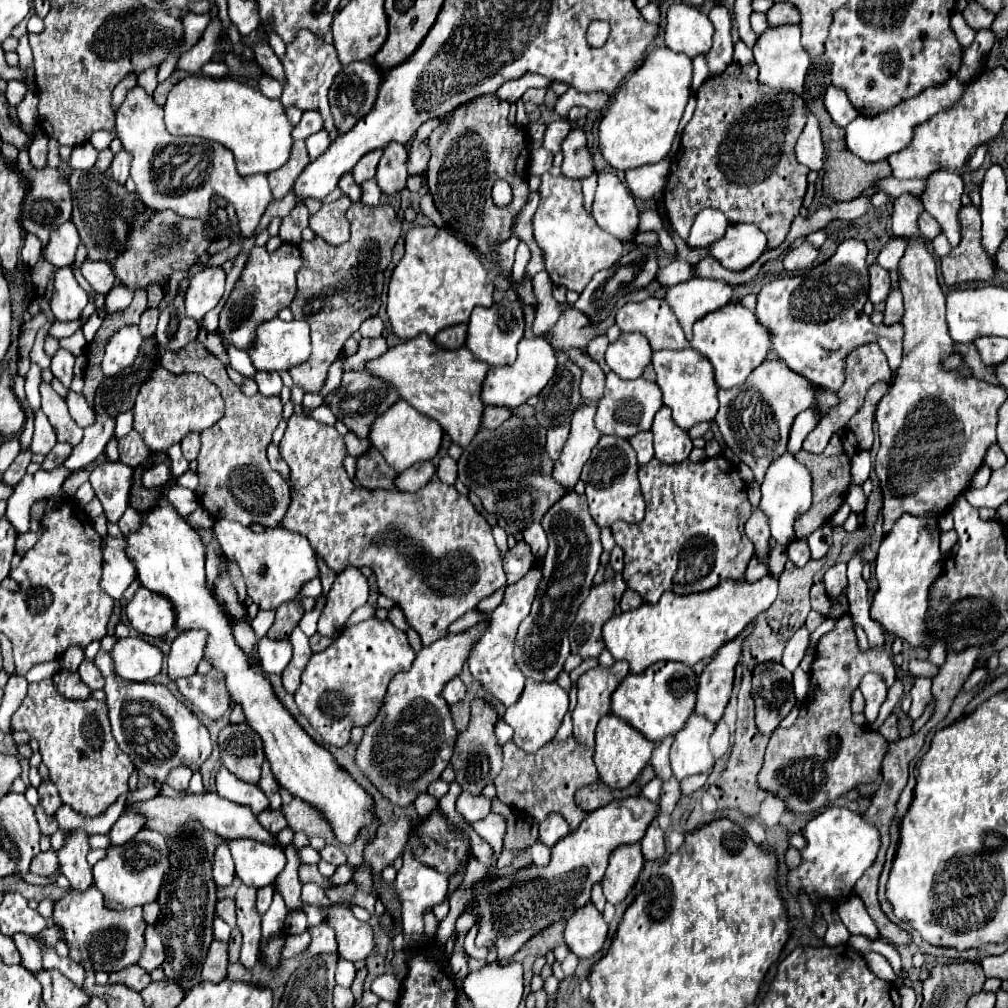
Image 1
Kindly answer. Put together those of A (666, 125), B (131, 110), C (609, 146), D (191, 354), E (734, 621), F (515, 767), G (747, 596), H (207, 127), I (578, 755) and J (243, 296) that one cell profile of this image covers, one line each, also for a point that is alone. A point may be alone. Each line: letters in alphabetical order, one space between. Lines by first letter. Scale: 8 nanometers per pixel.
A C
B
D
E G
F I
H
J

